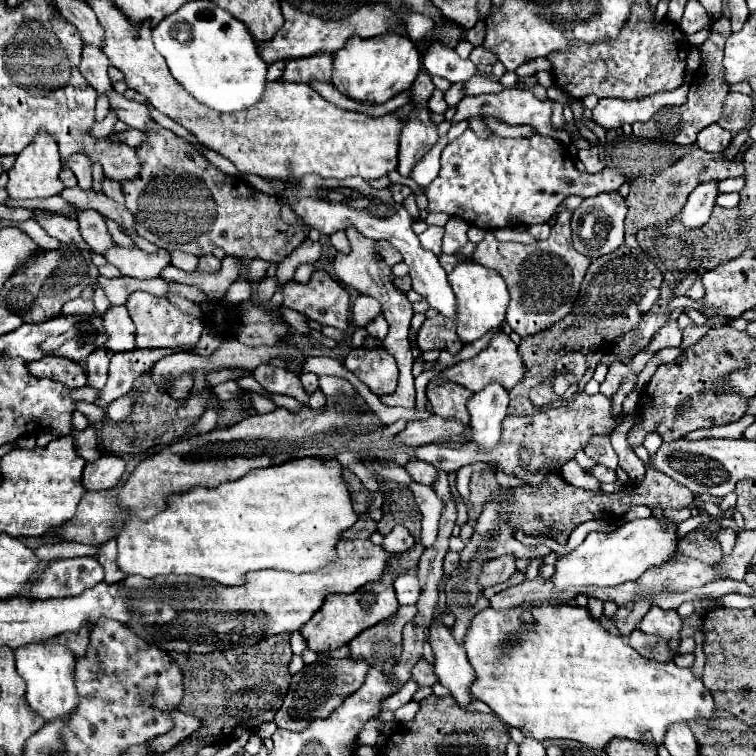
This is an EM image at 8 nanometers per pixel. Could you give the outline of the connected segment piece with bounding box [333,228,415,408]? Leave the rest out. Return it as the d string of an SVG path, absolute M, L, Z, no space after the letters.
M353 228L347 230L347 238L351 242L351 254L337 254L335 258L335 272L337 272L337 278L345 284L345 286L351 286L355 288L357 292L361 294L367 294L375 300L381 302L381 310L383 310L383 316L385 320L389 322L389 334L387 338L383 340L383 346L387 348L387 352L397 360L397 366L399 366L399 386L393 394L387 394L381 396L381 402L385 406L405 406L405 408L415 408L415 386L413 386L413 374L411 374L411 368L413 368L413 354L411 354L411 346L409 346L409 328L411 328L411 318L413 318L413 306L411 302L407 300L407 296L397 290L393 286L393 282L389 280L389 274L391 274L391 268L379 258L379 254L375 252L373 248L373 240L361 236L359 232L353 232Z

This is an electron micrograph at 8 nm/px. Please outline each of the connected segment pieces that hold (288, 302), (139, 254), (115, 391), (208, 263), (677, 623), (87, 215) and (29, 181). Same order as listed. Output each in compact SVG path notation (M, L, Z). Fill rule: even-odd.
M315 270L307 284L299 284L295 280L285 282L282 293L285 294L283 306L305 314L309 320L315 320L323 326L333 326L339 330L347 330L351 326L351 296L337 280L333 280L323 270Z
M111 246L109 250L103 252L109 264L119 268L123 276L133 276L133 278L159 278L163 268L171 264L171 256L167 250L157 250L153 254L145 254L137 246L125 248L125 246Z
M133 350L133 352L117 352L111 358L109 368L109 380L105 388L101 390L101 396L95 400L95 406L109 406L119 396L127 394L131 390L133 378L137 378L141 372L149 370L157 360L161 360L167 354L173 354L175 350Z
M213 254L201 256L199 264L197 264L197 270L201 270L201 272L219 272L221 270L221 260L217 260Z
M653 606L637 624L637 630L643 630L645 634L655 634L665 640L681 640L681 618L677 610L663 610L659 606Z
M79 210L77 216L79 216L77 220L79 220L81 236L91 246L93 252L101 254L105 248L109 248L109 244L113 244L111 234L107 232L107 226L105 226L105 218L99 212Z
M39 132L37 140L29 144L19 156L15 166L9 170L9 182L7 182L7 194L11 198L49 198L59 194L65 186L59 180L61 160L59 160L59 148L51 134Z

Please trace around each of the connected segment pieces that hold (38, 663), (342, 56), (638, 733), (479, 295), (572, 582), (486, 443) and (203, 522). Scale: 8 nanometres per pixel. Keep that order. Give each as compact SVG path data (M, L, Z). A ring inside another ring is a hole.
M25 644L25 648L15 650L17 674L27 682L27 700L29 706L43 716L45 720L53 720L59 716L67 716L77 706L77 692L73 682L75 656L67 646L61 644Z
M381 34L369 40L351 36L345 48L333 54L333 86L351 100L365 104L383 104L399 92L409 90L415 76L419 74L419 68L421 56L407 36ZM335 78L339 82L335 82Z
M529 604L509 610L481 610L463 640L475 670L475 682L469 688L471 696L485 702L505 724L519 728L525 736L539 742L557 738L575 740L587 748L603 750L611 738L641 740L643 734L651 734L655 744L661 746L669 724L699 718L707 722L715 716L713 696L705 692L703 682L697 680L689 668L679 668L673 662L661 664L657 660L645 660L625 638L607 634L601 624L589 616L587 608L573 604L537 604L531 608L531 624L521 622L525 610L529 610ZM509 636L515 636L513 644L509 644Z
M461 262L455 266L455 270L449 274L449 284L453 288L453 294L457 298L457 336L463 340L463 344L469 344L483 334L487 334L493 328L503 326L505 312L509 304L509 292L505 288L505 280L497 276L497 272L473 264L473 262Z
M649 516L645 520L633 520L633 522L627 522L627 524L619 526L611 534L591 532L579 548L575 548L573 552L569 552L567 556L563 556L563 558L557 560L557 564L555 564L557 566L557 572L551 578L551 582L557 588L569 588L569 586L619 586L623 582L633 582L645 570L655 568L655 566L661 566L661 564L665 564L669 560L675 560L677 554L679 554L679 550L677 550L679 540L681 540L681 536L677 534L677 524L671 522L665 516L661 516L661 518Z
M497 382L487 384L481 392L473 394L467 400L473 442L477 442L481 450L491 450L497 446L501 436L501 422L507 416L507 404L507 390Z
M315 456L299 458L279 466L257 468L241 480L225 482L217 488L193 488L185 494L169 496L169 504L151 520L137 520L129 512L129 520L117 536L117 564L127 574L153 578L157 574L193 574L209 578L225 586L245 582L245 574L253 570L273 568L293 574L319 570L337 560L335 546L345 530L359 520L353 510L349 486L343 480L343 466L337 460Z

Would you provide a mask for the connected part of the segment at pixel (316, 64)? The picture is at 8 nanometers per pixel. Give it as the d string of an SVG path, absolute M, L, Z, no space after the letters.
M317 54L317 56L287 60L283 80L305 82L305 84L311 80L325 80L331 84L331 56Z

